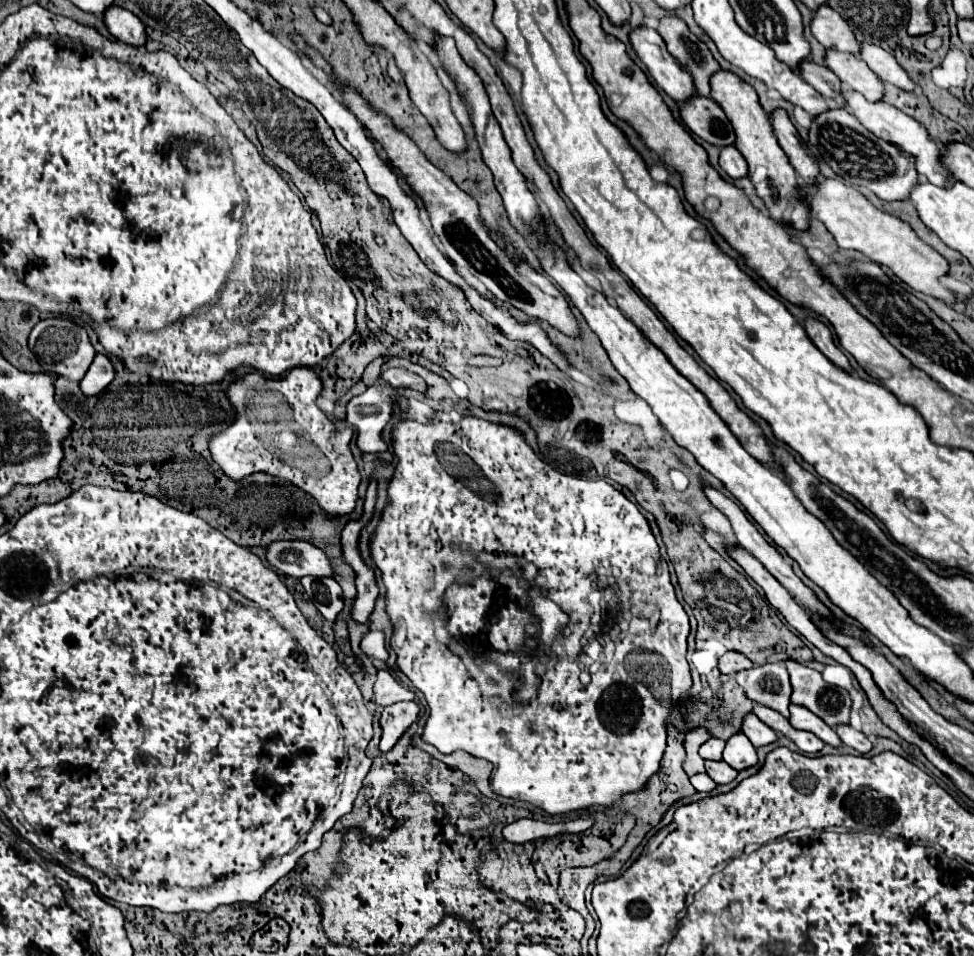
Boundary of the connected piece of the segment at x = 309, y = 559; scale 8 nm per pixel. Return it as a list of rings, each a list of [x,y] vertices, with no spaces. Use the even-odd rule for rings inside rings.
[[[274,541],[266,547],[266,561],[276,571],[290,577],[330,577],[328,557],[308,541]]]

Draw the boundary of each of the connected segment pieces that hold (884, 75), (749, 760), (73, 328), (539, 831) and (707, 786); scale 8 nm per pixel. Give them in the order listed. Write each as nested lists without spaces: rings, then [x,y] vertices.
[[[860,43],[860,53],[858,57],[862,61],[866,61],[866,65],[882,79],[882,81],[888,81],[888,83],[894,83],[896,87],[904,89],[904,91],[912,91],[914,85],[912,81],[908,79],[906,71],[896,63],[896,59],[884,51],[882,47],[876,47],[876,45],[870,45],[870,43]]]
[[[736,733],[734,737],[730,737],[726,741],[722,759],[734,769],[746,769],[746,767],[758,763],[756,749],[754,749],[754,745],[750,745],[750,741],[746,741],[744,733]]]
[[[48,317],[48,319],[38,321],[34,325],[34,329],[30,331],[28,347],[36,355],[38,363],[42,365],[42,369],[46,373],[60,375],[60,377],[66,377],[70,381],[82,379],[82,375],[86,373],[86,369],[90,367],[90,363],[96,355],[94,347],[88,341],[84,327],[80,327],[72,319],[64,319],[64,317]]]
[[[518,819],[504,827],[502,835],[510,843],[528,843],[540,837],[554,837],[560,833],[582,833],[586,831],[594,821],[592,819],[576,819],[566,823],[546,823],[546,821],[534,821],[534,819]]]
[[[696,773],[690,777],[692,785],[696,791],[712,791],[716,785],[714,785],[714,779],[710,779],[708,773]]]

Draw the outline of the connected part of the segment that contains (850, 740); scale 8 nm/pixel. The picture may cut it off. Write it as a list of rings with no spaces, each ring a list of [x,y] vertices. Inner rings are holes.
[[[838,725],[836,733],[838,733],[838,737],[842,739],[844,745],[850,745],[850,747],[854,747],[854,749],[860,751],[860,753],[868,753],[868,751],[872,749],[870,739],[868,739],[862,731],[856,731],[856,729],[850,727],[850,725]]]

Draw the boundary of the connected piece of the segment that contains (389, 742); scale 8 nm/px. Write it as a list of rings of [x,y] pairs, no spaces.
[[[400,701],[390,707],[384,707],[380,713],[380,727],[382,727],[382,737],[380,737],[380,751],[390,751],[394,743],[400,739],[400,735],[414,723],[418,717],[418,705],[412,701]]]

